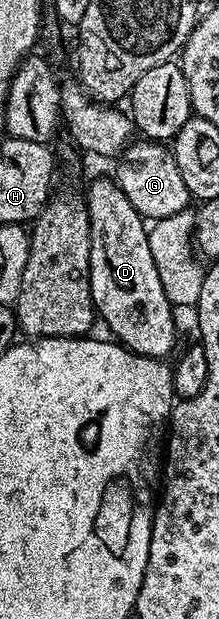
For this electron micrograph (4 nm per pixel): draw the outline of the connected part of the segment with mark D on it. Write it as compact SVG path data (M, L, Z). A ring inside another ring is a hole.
M113 177L98 178L88 186L85 187L84 197L86 211L90 217L90 287L97 317L101 321L103 318L107 328L115 334L111 335L134 354L165 359L170 356L166 354L175 353L175 311L166 298L164 284L160 284L160 272L156 272L156 260L150 247L147 223L136 212L136 208L128 204L128 196L124 196Z

